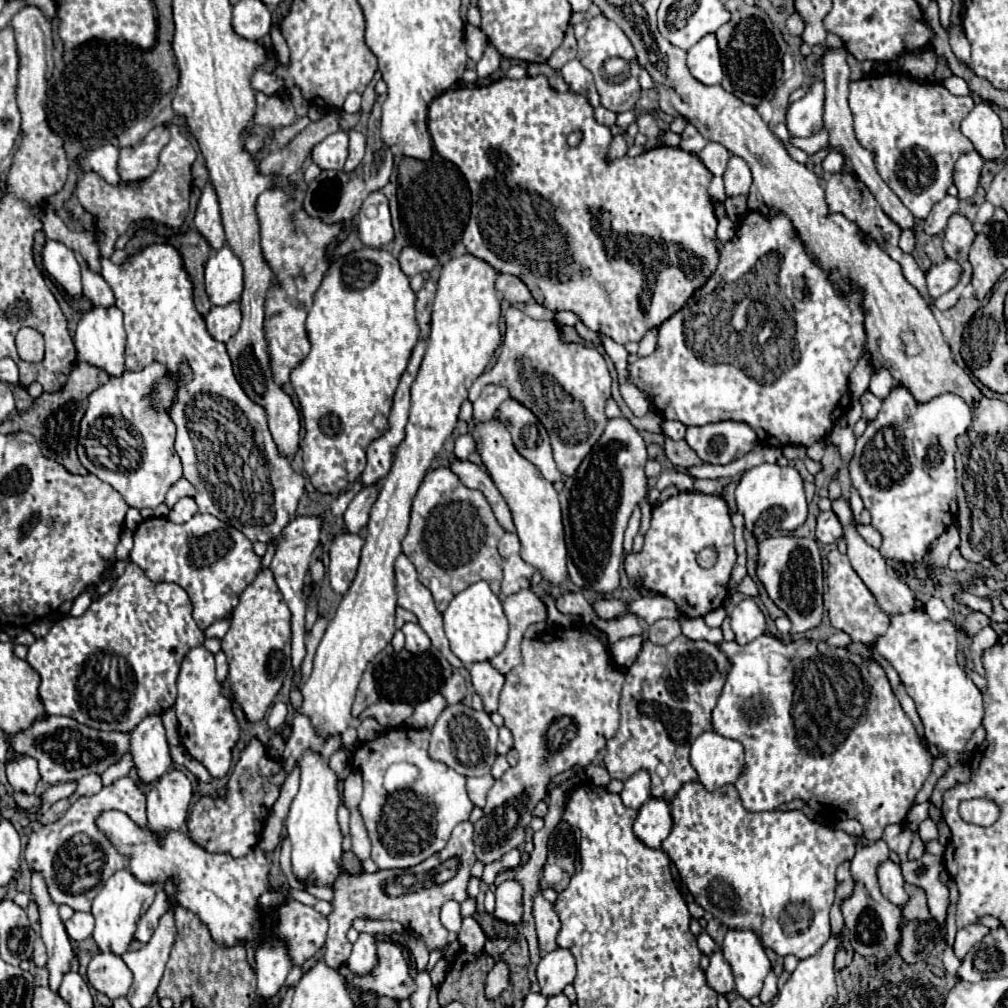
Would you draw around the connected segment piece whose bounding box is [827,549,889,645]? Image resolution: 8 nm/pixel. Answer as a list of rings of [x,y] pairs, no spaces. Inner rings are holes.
[[[831,549],[829,557],[829,571],[827,571],[827,587],[829,587],[829,621],[835,629],[845,631],[857,643],[873,645],[889,627],[889,615],[879,607],[875,595],[865,587],[859,575],[853,571],[845,553]]]

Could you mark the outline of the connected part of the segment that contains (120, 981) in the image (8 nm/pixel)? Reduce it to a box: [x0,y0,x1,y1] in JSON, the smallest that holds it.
[87,953,131,999]

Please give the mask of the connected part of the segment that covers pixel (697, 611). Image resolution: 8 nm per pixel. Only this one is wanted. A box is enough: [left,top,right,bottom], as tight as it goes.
[623,491,735,619]

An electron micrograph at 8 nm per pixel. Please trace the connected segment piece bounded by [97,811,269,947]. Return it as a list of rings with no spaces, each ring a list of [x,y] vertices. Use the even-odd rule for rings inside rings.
[[[105,811],[99,815],[97,819],[97,827],[119,847],[121,853],[129,855],[129,871],[143,883],[165,883],[165,879],[173,877],[175,885],[177,885],[177,903],[193,913],[197,913],[201,917],[203,923],[207,923],[211,935],[215,941],[223,943],[223,945],[233,945],[237,939],[241,943],[249,941],[255,947],[259,945],[259,939],[265,935],[261,925],[259,925],[259,913],[255,909],[257,905],[257,897],[267,889],[267,873],[269,873],[269,863],[261,851],[261,847],[255,847],[251,853],[247,853],[245,857],[231,857],[231,855],[215,855],[205,851],[203,847],[195,845],[185,833],[181,831],[171,831],[165,841],[159,845],[157,839],[153,837],[153,833],[149,829],[141,829],[139,825],[135,825],[125,813],[121,811]]]

